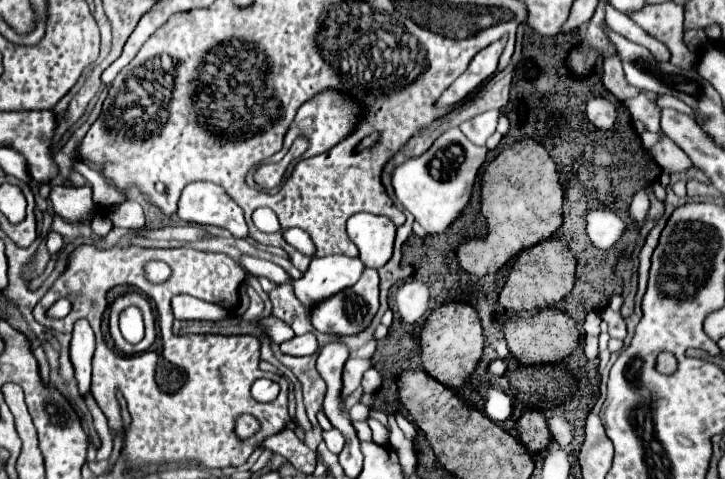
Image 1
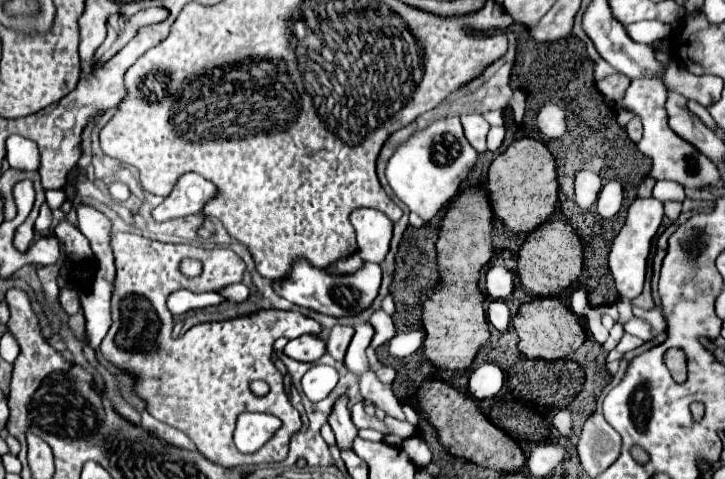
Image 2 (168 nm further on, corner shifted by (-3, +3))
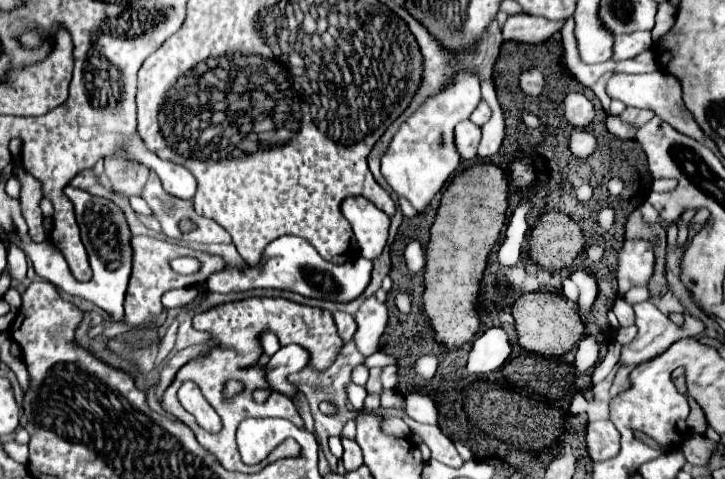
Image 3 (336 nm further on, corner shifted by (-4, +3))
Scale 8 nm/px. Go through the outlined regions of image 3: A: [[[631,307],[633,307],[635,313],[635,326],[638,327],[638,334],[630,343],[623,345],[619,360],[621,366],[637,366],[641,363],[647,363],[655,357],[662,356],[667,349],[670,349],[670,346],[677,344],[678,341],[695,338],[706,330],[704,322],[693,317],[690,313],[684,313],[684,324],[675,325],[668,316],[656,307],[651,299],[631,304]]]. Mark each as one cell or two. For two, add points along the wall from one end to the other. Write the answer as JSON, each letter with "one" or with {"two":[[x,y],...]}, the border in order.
{"A":"one"}

